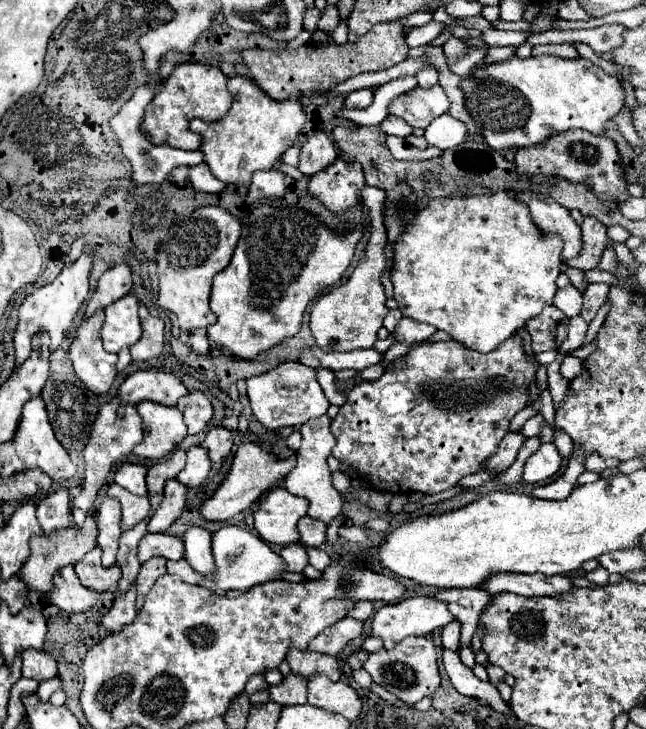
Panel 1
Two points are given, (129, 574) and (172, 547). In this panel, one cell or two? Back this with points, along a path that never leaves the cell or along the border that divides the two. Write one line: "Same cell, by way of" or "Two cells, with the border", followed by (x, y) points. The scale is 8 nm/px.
Two cells, with the border (141, 563), (138, 562), (137, 559), (137, 545), (140, 543), (140, 540), (146, 534)

